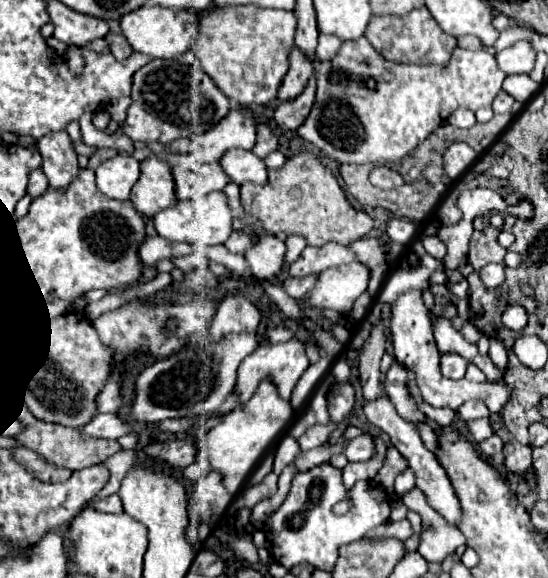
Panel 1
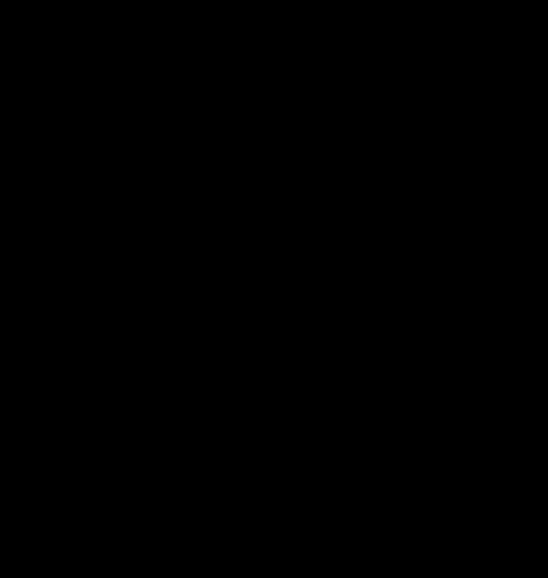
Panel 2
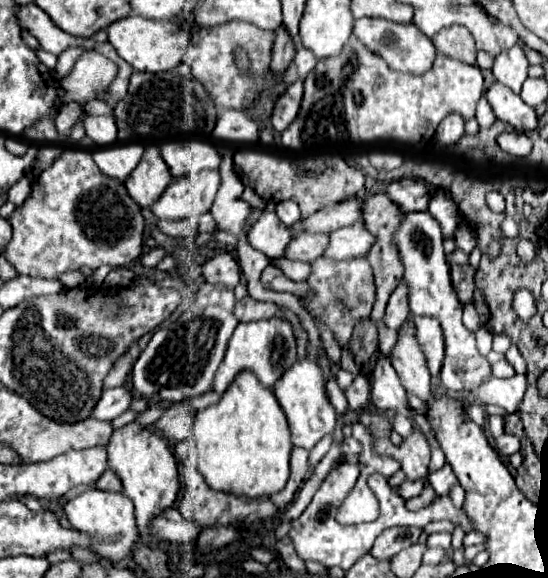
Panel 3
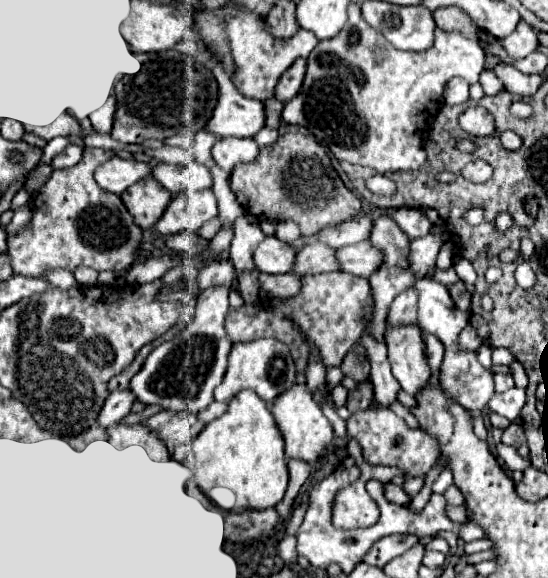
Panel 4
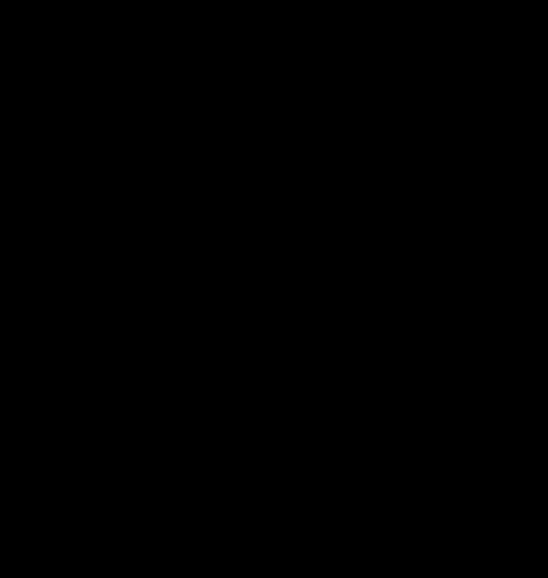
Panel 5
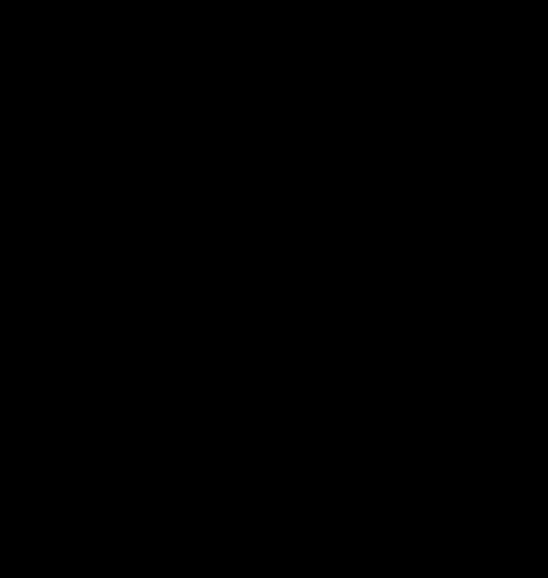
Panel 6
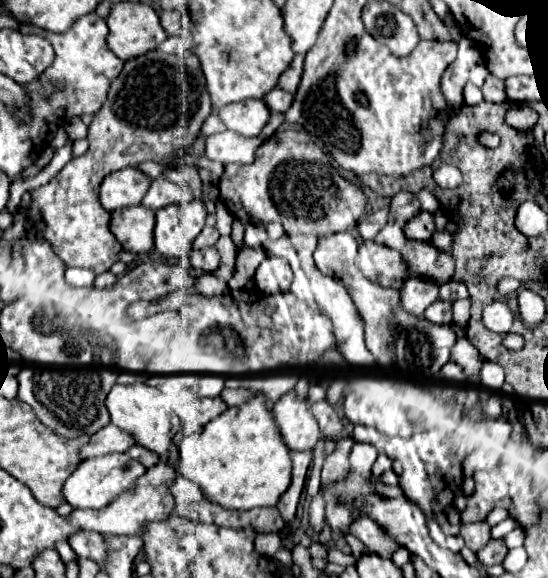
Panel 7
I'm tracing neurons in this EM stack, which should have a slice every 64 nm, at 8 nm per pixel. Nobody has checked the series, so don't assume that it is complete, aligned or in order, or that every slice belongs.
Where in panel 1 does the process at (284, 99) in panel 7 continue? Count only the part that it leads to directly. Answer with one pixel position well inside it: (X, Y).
(267, 139)

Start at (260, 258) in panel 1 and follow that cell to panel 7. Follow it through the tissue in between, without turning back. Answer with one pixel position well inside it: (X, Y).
(275, 275)

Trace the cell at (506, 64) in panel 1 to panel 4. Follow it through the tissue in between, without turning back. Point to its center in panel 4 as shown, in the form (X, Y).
(525, 40)

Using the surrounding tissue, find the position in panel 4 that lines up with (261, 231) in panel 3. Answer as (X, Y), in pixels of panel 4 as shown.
(259, 250)

